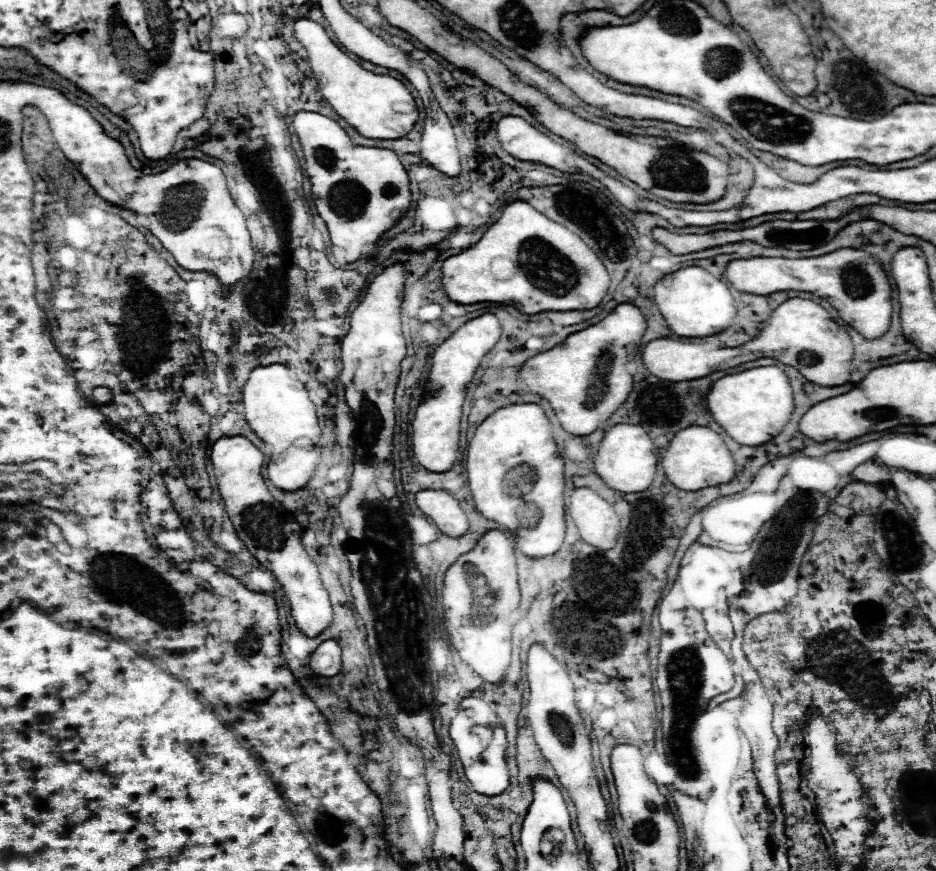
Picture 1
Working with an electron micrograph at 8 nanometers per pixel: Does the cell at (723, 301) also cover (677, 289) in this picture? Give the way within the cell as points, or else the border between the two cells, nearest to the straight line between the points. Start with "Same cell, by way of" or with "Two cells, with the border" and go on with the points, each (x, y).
Same cell, by way of (700, 293)

